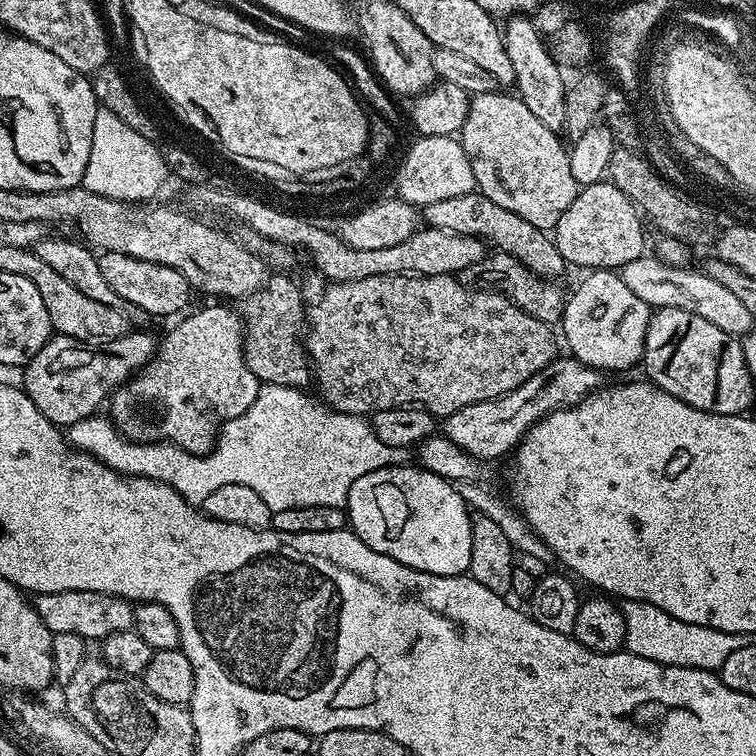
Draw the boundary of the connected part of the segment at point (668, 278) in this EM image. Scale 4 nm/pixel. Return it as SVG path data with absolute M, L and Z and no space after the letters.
M645 254L634 258L634 262L626 262L624 268L619 269L618 275L626 286L630 286L642 302L646 302L649 308L659 310L662 308L677 308L678 310L690 310L690 314L698 314L698 318L706 318L706 322L714 322L718 330L726 330L726 334L737 338L744 333L753 331L754 317L746 306L733 294L726 290L722 282L714 282L703 270L692 269L692 266L679 268L673 264L662 262L654 254Z

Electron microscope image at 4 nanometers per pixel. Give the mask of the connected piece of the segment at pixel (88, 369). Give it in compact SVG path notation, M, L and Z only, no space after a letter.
M130 330L124 336L91 346L83 340L53 335L23 369L23 390L51 424L67 426L97 415L100 403L103 400L105 403L121 384L131 380L156 353L157 337L144 331L148 330Z

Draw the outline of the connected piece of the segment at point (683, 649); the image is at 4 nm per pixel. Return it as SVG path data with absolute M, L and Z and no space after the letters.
M620 600L619 605L622 618L626 618L624 648L638 654L638 658L650 658L650 662L716 672L722 662L726 662L730 654L734 654L734 650L750 643L745 633L714 630L710 626L694 626L666 614L666 610L658 610L658 606L650 602Z

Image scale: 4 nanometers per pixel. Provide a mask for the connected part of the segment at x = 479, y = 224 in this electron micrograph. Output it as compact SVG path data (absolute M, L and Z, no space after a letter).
M479 191L458 194L458 198L442 198L442 202L423 205L422 220L430 228L463 236L477 236L485 245L518 258L518 262L522 262L522 266L526 266L536 276L560 278L556 276L566 271L562 254L558 254L556 241L545 229L526 222L526 218L518 218L514 210L506 210L498 206L498 202L490 202L490 198L480 195Z

